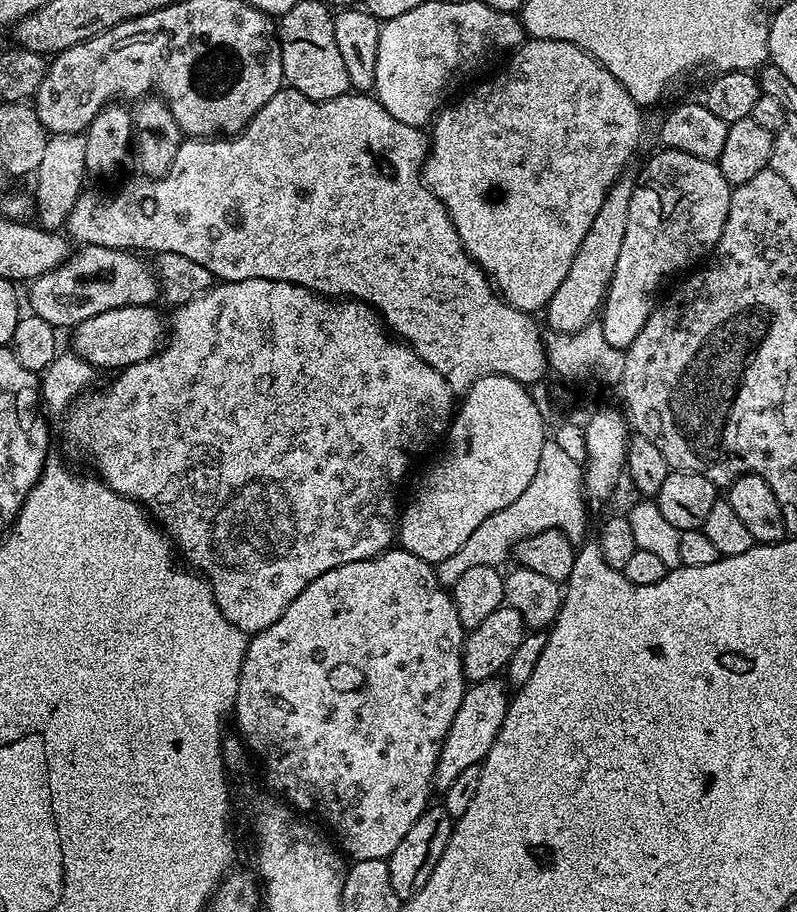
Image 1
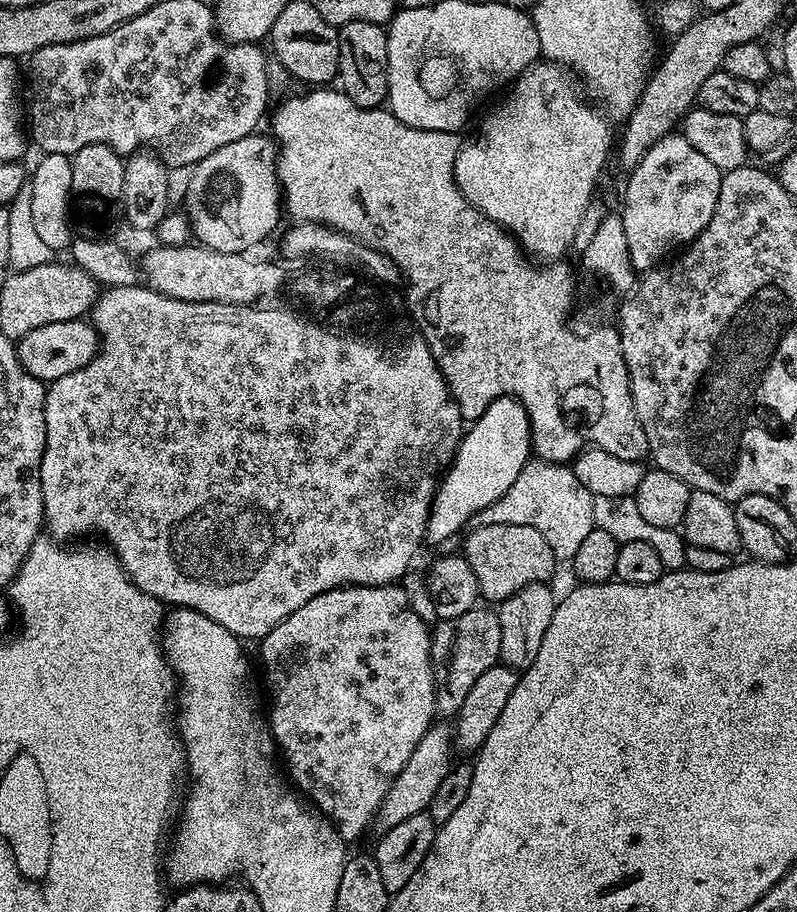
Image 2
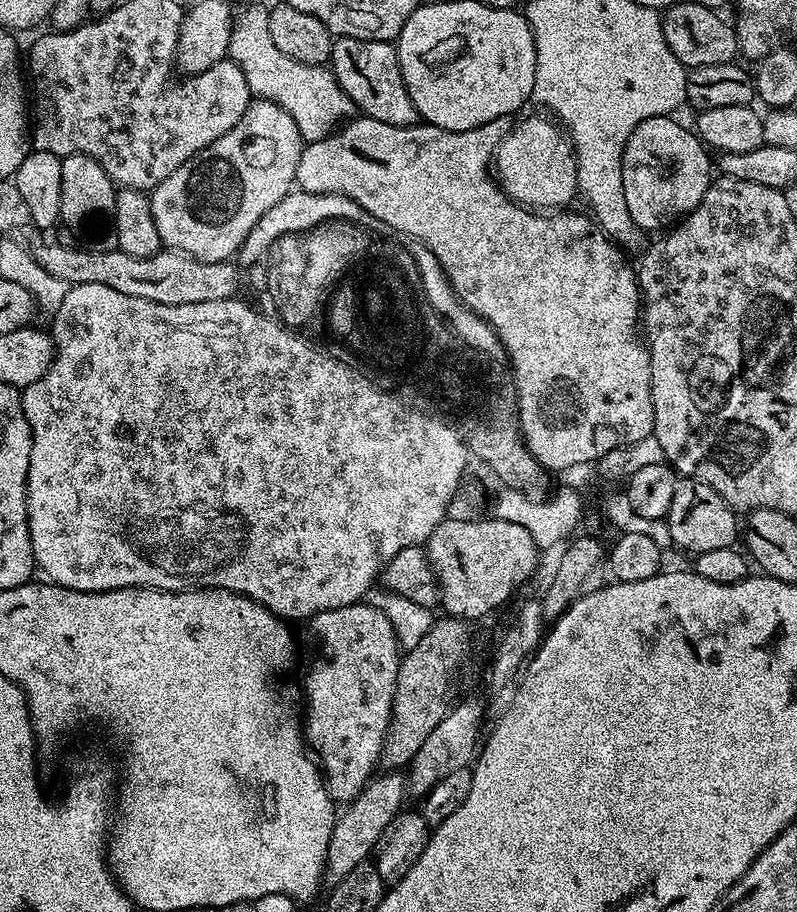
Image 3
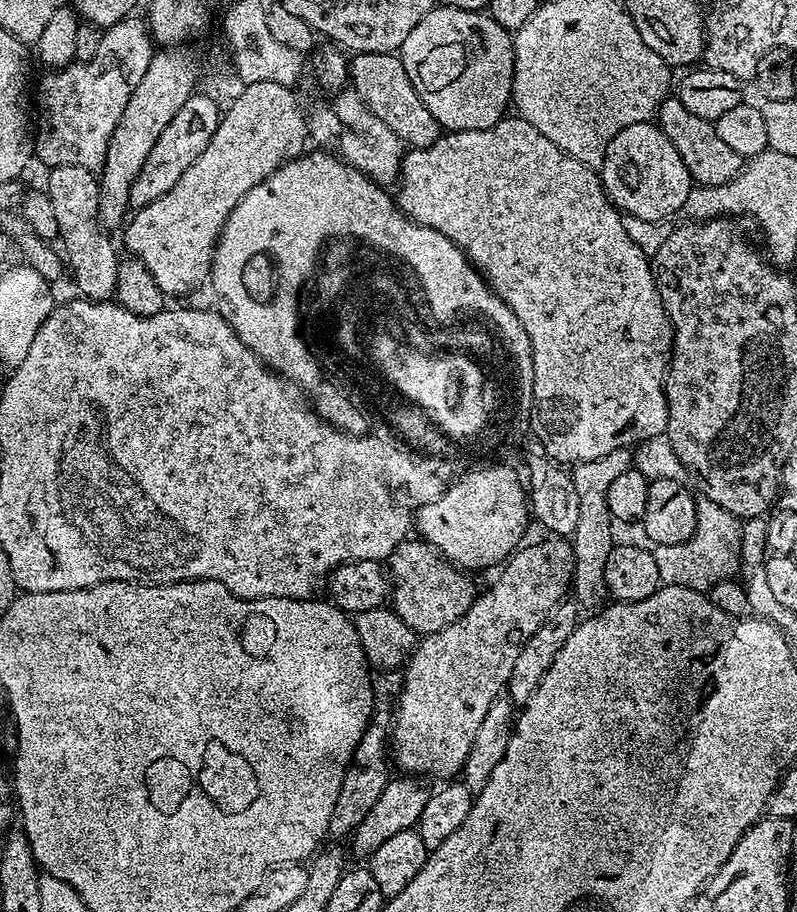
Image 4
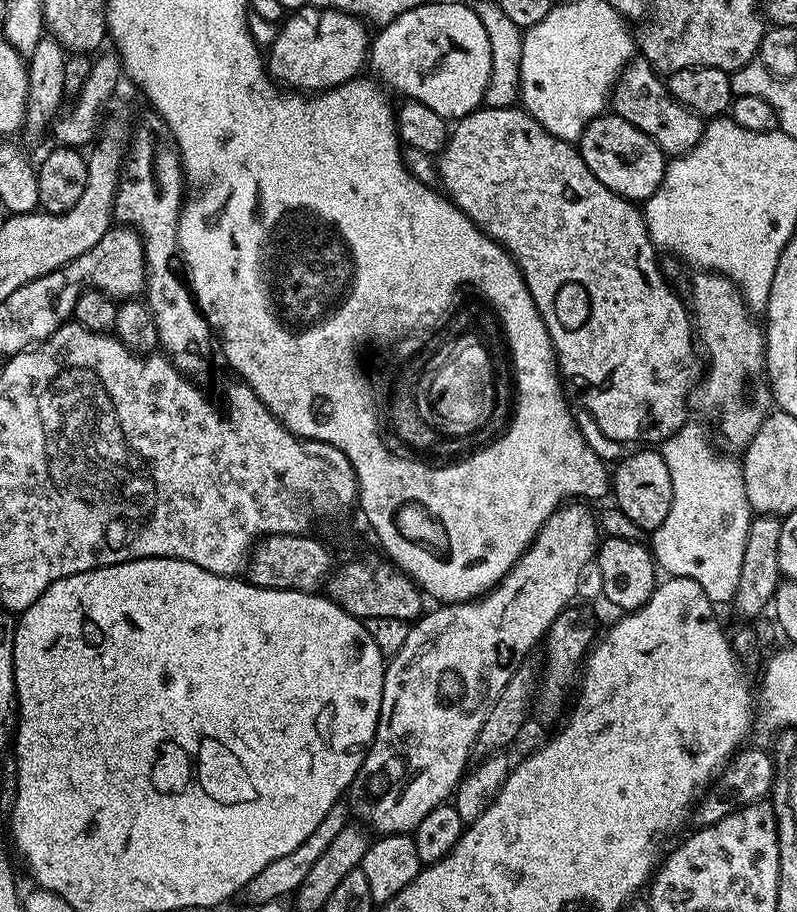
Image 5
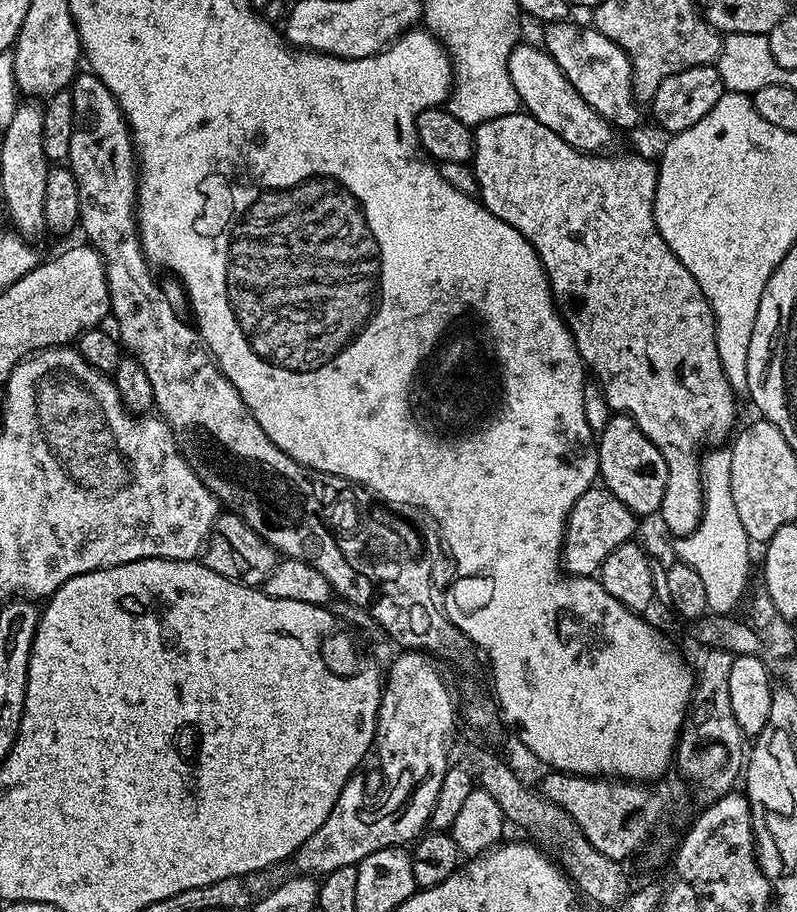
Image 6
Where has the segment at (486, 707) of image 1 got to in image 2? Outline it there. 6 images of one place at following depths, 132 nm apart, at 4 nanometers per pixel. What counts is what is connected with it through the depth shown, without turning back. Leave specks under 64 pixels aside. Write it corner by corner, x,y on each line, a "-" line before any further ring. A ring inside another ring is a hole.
448,722
433,723
422,742
418,742
418,746
414,748
414,754
410,754
410,762
406,762
382,802
378,817
381,829
393,828
398,826
398,822
406,822
406,818
414,818
414,814
427,812
430,798
434,798
438,786
442,786
442,778
446,778
446,774
454,766
452,752
454,753
453,725

